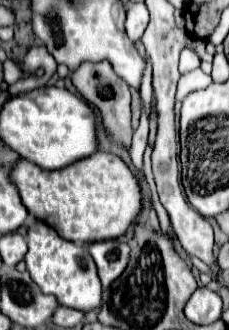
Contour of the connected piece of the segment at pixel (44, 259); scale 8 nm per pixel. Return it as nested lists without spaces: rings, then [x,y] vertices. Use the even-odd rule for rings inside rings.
[[[35,220],[29,226],[27,244],[29,244],[29,250],[25,254],[27,270],[35,280],[35,284],[43,290],[43,294],[53,294],[57,296],[61,306],[69,306],[83,312],[89,312],[101,304],[101,280],[97,276],[95,262],[85,248],[69,240],[63,240],[43,220]]]

